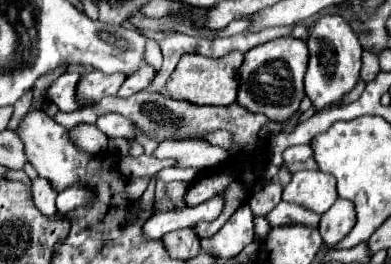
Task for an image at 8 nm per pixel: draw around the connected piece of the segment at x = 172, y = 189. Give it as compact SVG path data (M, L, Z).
M171 182L167 186L167 194L175 202L175 208L185 208L185 202L183 202L185 190L187 190L187 184L183 184L183 182Z

